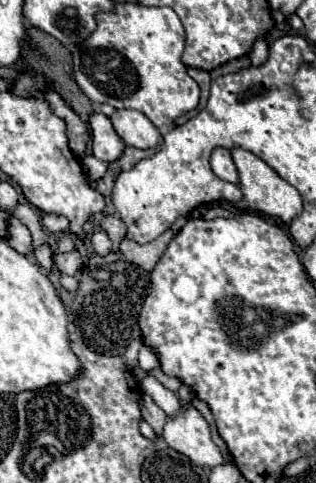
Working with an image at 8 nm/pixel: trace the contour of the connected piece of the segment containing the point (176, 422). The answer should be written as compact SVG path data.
M193 405L181 407L175 417L167 419L163 439L169 443L169 447L185 453L201 467L215 467L225 463L227 455L213 443L209 423Z

